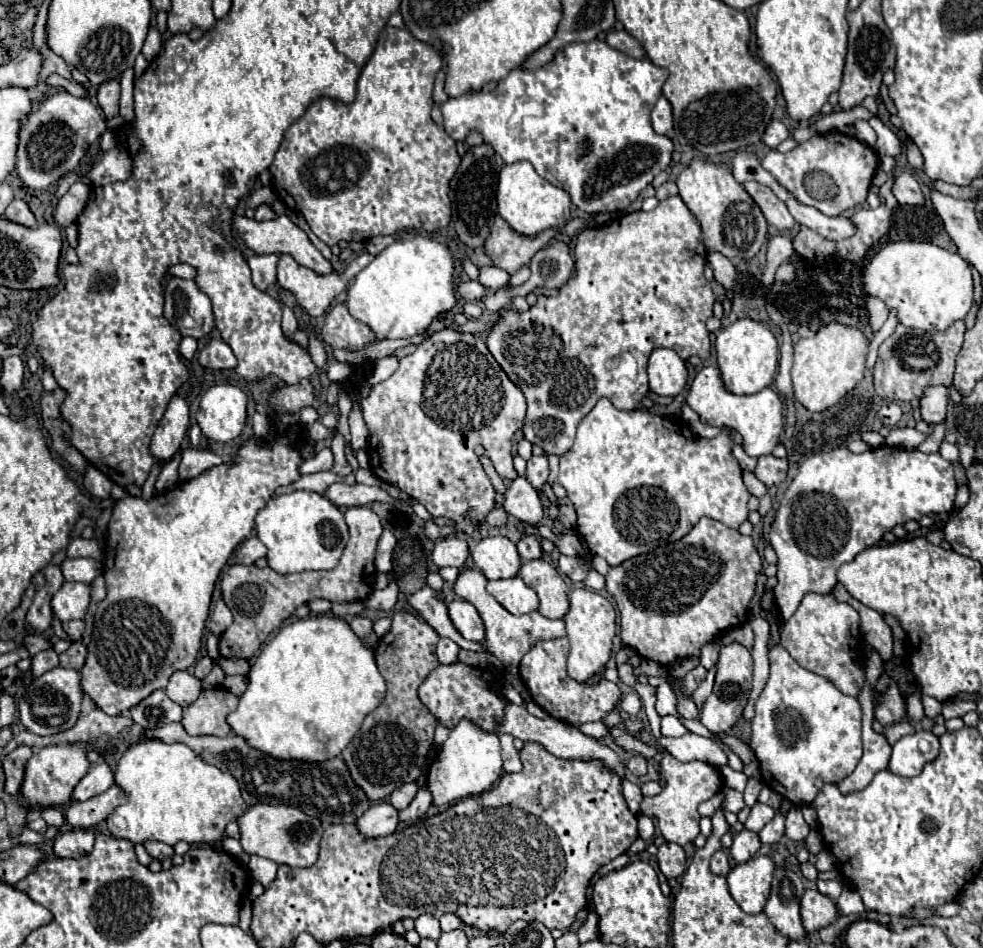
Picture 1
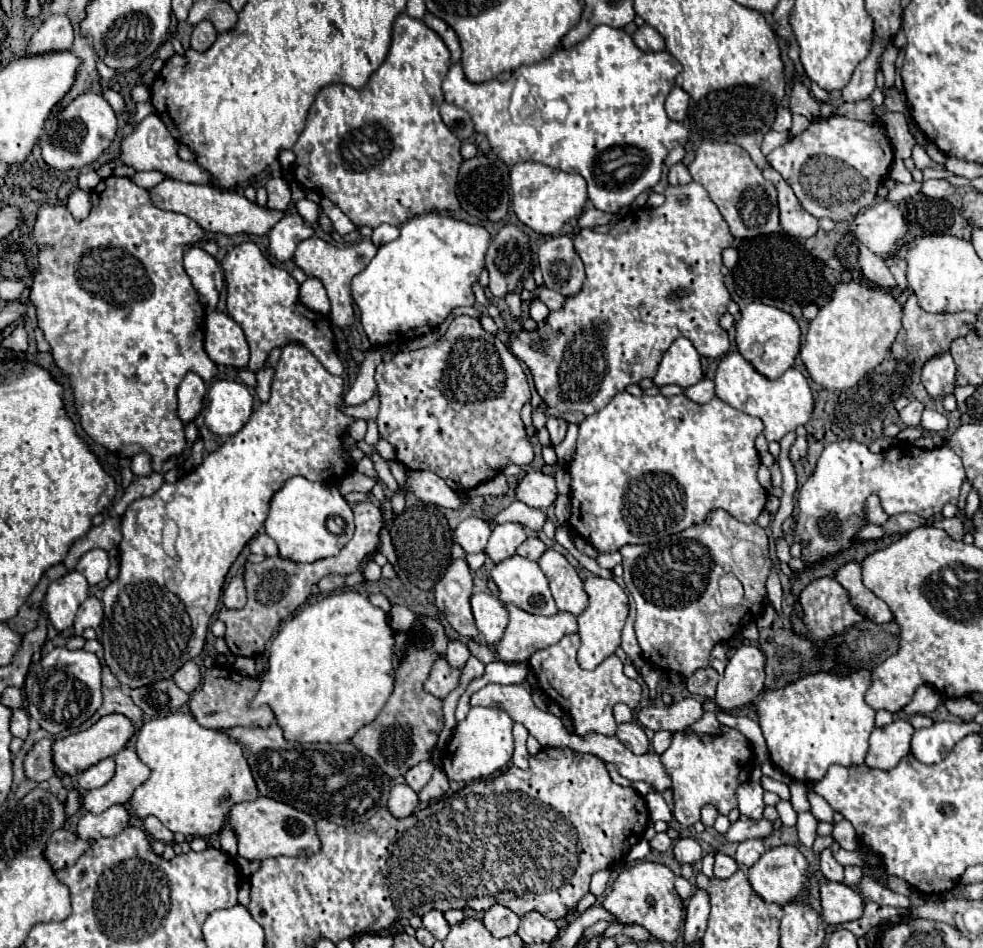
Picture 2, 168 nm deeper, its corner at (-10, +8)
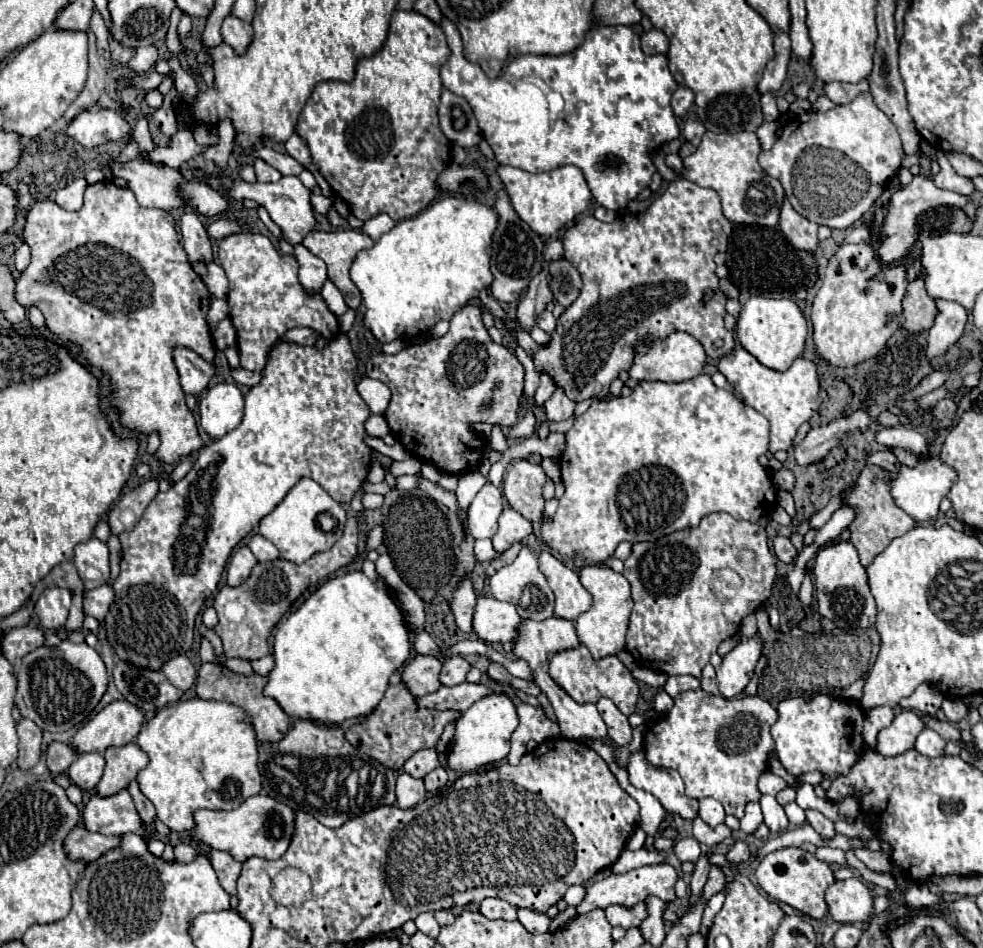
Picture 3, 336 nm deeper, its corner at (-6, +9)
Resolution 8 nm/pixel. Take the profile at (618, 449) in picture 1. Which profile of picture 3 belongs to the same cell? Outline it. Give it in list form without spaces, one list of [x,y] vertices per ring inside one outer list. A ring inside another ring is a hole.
[[[707,374],[679,384],[641,382],[629,396],[597,400],[575,420],[565,438],[567,448],[561,454],[565,494],[553,522],[543,520],[541,536],[551,548],[573,558],[577,566],[607,562],[623,540],[657,540],[683,528],[695,528],[711,512],[727,512],[733,518],[757,522],[759,516],[777,506],[771,478],[757,462],[769,448],[769,420],[747,408],[735,394],[717,388]]]

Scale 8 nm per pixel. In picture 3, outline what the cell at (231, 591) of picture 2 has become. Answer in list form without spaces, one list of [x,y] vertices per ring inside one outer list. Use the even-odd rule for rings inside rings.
[[[239,546],[233,556],[231,556],[231,562],[227,566],[227,586],[241,586],[249,574],[251,574],[251,568],[257,564],[257,558],[253,556],[253,552],[247,548],[247,546]]]

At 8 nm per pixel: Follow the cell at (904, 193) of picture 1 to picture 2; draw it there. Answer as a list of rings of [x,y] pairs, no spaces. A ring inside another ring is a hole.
[[[929,179],[929,181],[923,181],[923,189],[921,189],[927,197],[935,197],[935,199],[947,199],[951,197],[957,189],[955,185],[951,185],[949,181],[943,181],[943,179]]]

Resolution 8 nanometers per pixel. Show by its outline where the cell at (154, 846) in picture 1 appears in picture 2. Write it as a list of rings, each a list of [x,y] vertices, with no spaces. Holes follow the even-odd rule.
[[[153,815],[145,817],[143,819],[143,825],[145,825],[145,831],[149,831],[155,839],[159,839],[163,843],[171,843],[173,841],[173,833],[157,817],[153,817]]]

